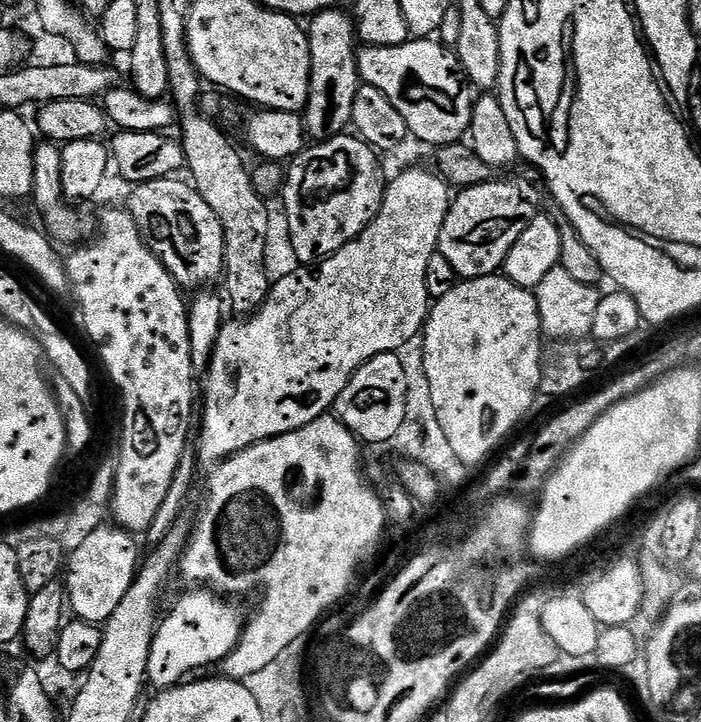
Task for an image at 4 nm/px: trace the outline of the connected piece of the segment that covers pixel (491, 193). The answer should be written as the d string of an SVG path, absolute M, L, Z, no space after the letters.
M493 178L459 189L444 213L438 250L446 262L454 266L457 277L464 280L497 275L504 267L512 241L516 239L517 229L512 228L512 224L519 225L529 215L527 212L528 196L512 180Z

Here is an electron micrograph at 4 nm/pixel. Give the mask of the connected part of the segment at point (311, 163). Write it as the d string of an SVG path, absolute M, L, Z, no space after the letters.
M341 134L339 136L329 136L327 140L309 143L300 149L295 156L291 157L290 163L286 168L286 175L282 180L282 193L284 192L284 210L282 206L282 216L288 219L288 240L292 243L292 252L301 260L301 265L312 266L324 259L325 256L332 256L341 246L349 244L354 237L360 235L364 228L368 225L368 221L372 219L382 195L382 180L380 184L380 164L376 161L377 153L371 144L360 139L355 134Z

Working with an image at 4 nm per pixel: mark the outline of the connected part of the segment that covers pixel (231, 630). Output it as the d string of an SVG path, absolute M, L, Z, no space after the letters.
M196 590L200 592L188 592L168 613L163 613L162 619L156 625L156 631L152 634L152 645L150 646L150 658L148 659L148 674L146 677L153 689L163 690L174 688L185 678L191 677L195 668L206 668L210 664L219 665L229 653L233 651L241 632L244 631L246 616L240 613L236 604L231 604L231 599L217 594L212 590Z

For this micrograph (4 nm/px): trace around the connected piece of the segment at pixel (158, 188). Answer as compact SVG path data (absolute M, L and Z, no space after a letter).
M163 176L157 180L144 180L141 184L132 184L130 190L132 193L128 196L128 204L126 203L126 211L131 216L134 226L138 230L138 234L144 240L144 245L153 252L162 262L162 266L166 266L166 270L176 279L176 283L180 285L181 289L191 290L199 289L201 286L208 286L211 280L219 281L224 274L224 231L222 224L218 222L218 216L214 214L214 210L210 210L210 206L206 206L206 198L202 198L202 194L198 194L198 190L187 179L176 180L180 178L173 178L172 176Z

